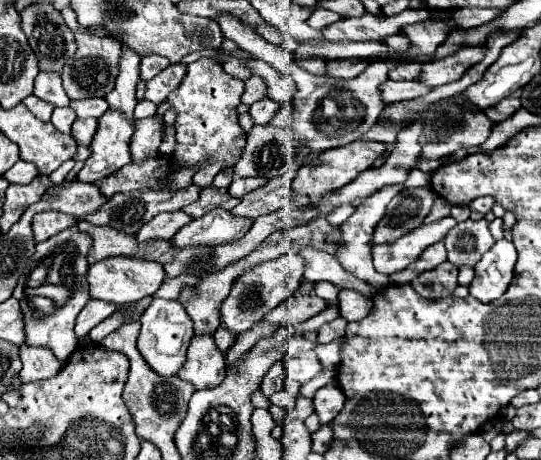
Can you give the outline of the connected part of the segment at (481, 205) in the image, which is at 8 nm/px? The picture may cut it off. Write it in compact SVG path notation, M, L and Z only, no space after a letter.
M477 197L475 201L469 203L469 209L471 209L471 211L479 211L479 213L485 215L485 213L493 207L493 203L495 203L493 197Z

